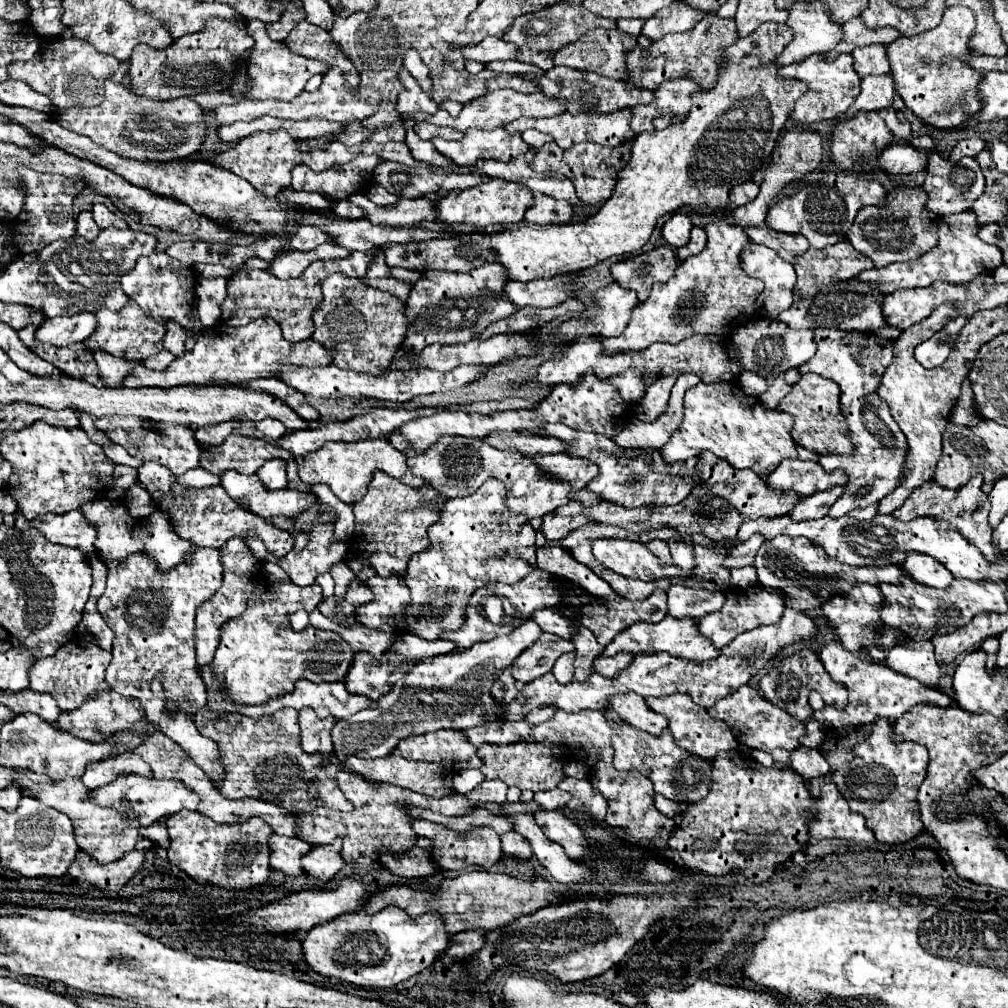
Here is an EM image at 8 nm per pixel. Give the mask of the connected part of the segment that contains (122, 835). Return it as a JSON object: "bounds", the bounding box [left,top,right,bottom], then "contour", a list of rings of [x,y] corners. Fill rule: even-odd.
{"bounds":[22,777,142,865],"contour":[[[22,777],[22,783],[26,787],[30,787],[30,793],[34,795],[34,799],[38,799],[40,803],[50,805],[50,807],[54,807],[60,813],[70,817],[70,821],[74,825],[74,835],[76,835],[76,841],[78,841],[80,849],[84,853],[88,853],[90,857],[94,857],[102,865],[118,861],[122,855],[132,851],[138,841],[142,841],[140,825],[134,819],[134,815],[130,813],[128,817],[122,817],[116,809],[110,809],[110,807],[106,809],[106,807],[100,807],[100,805],[88,801],[90,789],[86,789],[84,783],[78,777],[68,777],[68,779],[56,781],[54,785],[52,783],[44,783],[40,787],[38,785],[34,787],[28,779]]]}

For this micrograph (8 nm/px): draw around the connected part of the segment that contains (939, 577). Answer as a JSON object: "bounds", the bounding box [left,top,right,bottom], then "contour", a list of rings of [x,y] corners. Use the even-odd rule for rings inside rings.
{"bounds":[902,553,954,589],"contour":[[[910,553],[908,559],[902,563],[902,567],[912,575],[914,581],[918,581],[922,585],[938,587],[938,589],[948,587],[950,581],[954,579],[950,575],[950,571],[946,571],[946,567],[942,567],[942,563],[938,563],[936,559],[928,557],[928,555]]]}

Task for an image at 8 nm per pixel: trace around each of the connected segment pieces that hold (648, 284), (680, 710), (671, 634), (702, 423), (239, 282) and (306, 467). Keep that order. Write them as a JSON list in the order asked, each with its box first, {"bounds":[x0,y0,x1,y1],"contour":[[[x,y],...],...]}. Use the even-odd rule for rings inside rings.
[{"bounds":[612,245,678,301],"contour":[[[664,245],[646,253],[638,253],[632,259],[612,265],[612,277],[618,285],[638,293],[640,301],[646,301],[654,283],[662,283],[672,277],[678,261],[674,251]]]},{"bounds":[646,693,738,759],"contour":[[[674,693],[668,697],[658,697],[658,699],[646,699],[648,707],[660,715],[664,715],[670,723],[670,731],[674,735],[674,741],[678,747],[688,749],[696,755],[700,755],[702,759],[714,759],[714,755],[718,755],[718,751],[734,751],[738,749],[738,741],[734,739],[734,735],[730,733],[730,729],[726,727],[726,723],[716,721],[708,715],[706,709],[698,707],[690,695],[682,695],[682,693]]]},{"bounds":[604,615,720,661],"contour":[[[666,615],[658,625],[650,623],[636,623],[622,631],[606,649],[604,655],[616,655],[620,651],[626,651],[630,655],[654,655],[654,653],[668,653],[672,657],[682,657],[688,661],[708,661],[720,655],[720,649],[714,647],[708,639],[702,639],[698,635],[698,627],[694,627],[694,619],[674,619]]]},{"bounds":[660,383,798,479],"contour":[[[698,383],[690,387],[684,397],[682,427],[672,435],[670,443],[660,451],[666,463],[684,463],[704,451],[728,461],[736,469],[754,469],[762,479],[778,467],[786,457],[798,457],[796,443],[790,435],[792,415],[768,409],[760,399],[750,399],[742,387],[732,383]]]},{"bounds":[222,253,374,343],"contour":[[[352,253],[346,259],[316,261],[300,277],[288,279],[288,281],[280,281],[276,275],[272,275],[268,271],[240,269],[236,275],[232,275],[228,279],[228,297],[222,303],[222,321],[230,327],[240,327],[252,319],[268,315],[280,325],[286,341],[290,341],[290,343],[306,341],[314,333],[312,313],[314,313],[314,307],[318,307],[318,299],[322,299],[322,279],[326,279],[326,275],[332,275],[332,273],[364,277],[372,259],[374,259],[374,255],[370,255],[370,253],[366,253],[366,255]]]},{"bounds":[298,439,424,505],"contour":[[[368,439],[358,443],[326,443],[322,449],[304,455],[298,461],[298,475],[304,483],[326,483],[334,491],[334,495],[348,505],[358,503],[366,495],[368,483],[372,481],[372,473],[376,469],[386,471],[388,475],[410,487],[422,487],[424,483],[424,479],[412,475],[406,467],[406,455],[390,447],[386,439]]]}]

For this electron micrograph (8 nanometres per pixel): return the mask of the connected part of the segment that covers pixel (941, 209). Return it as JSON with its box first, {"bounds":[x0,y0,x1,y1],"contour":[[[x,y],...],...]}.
{"bounds":[924,157,984,215],"contour":[[[932,157],[926,169],[924,191],[928,193],[926,209],[936,215],[954,215],[962,211],[970,211],[972,203],[984,193],[984,177],[978,161],[974,157],[962,157],[958,163],[952,163],[944,157]]]}

